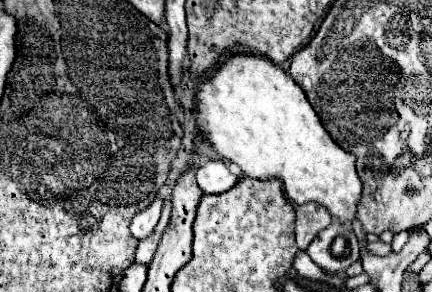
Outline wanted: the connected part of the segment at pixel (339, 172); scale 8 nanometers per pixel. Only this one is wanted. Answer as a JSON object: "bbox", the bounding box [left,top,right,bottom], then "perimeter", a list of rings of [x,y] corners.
{"bbox":[198,55,362,223],"perimeter":[[[236,55],[230,57],[218,73],[198,87],[198,127],[212,147],[228,161],[242,169],[244,177],[250,179],[280,179],[284,195],[290,203],[320,203],[328,209],[334,221],[350,223],[356,219],[358,201],[362,195],[362,181],[356,171],[356,157],[344,151],[322,127],[316,111],[308,103],[304,91],[294,83],[294,79],[274,65],[272,61],[258,55]]]}

